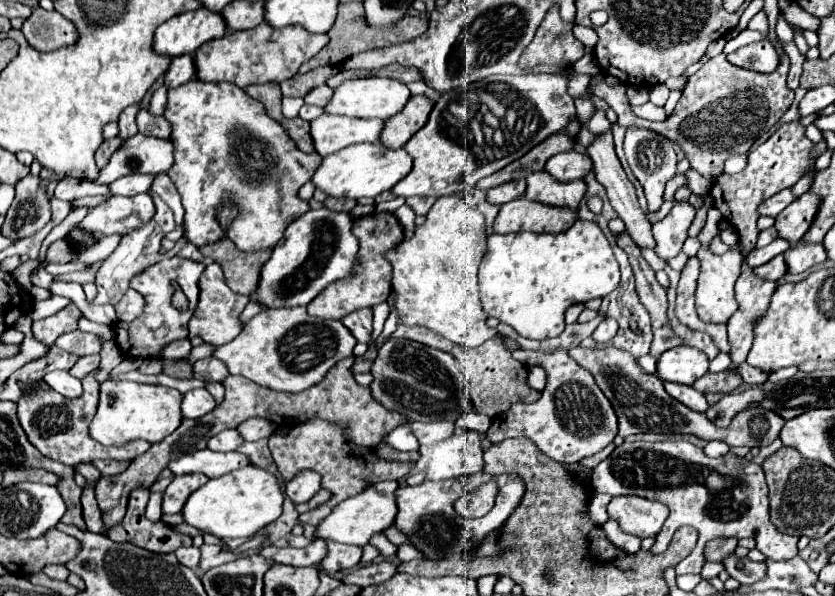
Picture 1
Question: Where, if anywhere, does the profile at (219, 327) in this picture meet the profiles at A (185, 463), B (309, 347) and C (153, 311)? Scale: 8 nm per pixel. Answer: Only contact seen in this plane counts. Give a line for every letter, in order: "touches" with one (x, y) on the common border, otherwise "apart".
A: apart
B: touches (230, 340)
C: touches (197, 302)

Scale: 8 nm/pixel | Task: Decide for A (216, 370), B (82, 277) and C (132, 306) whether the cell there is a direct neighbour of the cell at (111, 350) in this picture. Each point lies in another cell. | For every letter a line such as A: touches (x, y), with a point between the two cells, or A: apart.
A: apart
B: apart
C: apart

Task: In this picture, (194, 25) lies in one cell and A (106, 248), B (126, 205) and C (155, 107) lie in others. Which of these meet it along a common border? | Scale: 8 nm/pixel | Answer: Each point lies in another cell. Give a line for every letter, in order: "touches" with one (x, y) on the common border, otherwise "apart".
A: apart
B: apart
C: apart

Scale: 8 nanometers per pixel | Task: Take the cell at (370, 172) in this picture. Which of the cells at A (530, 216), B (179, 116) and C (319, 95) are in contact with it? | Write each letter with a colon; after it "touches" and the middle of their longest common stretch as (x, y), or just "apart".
A: apart
B: touches (315, 169)
C: apart

